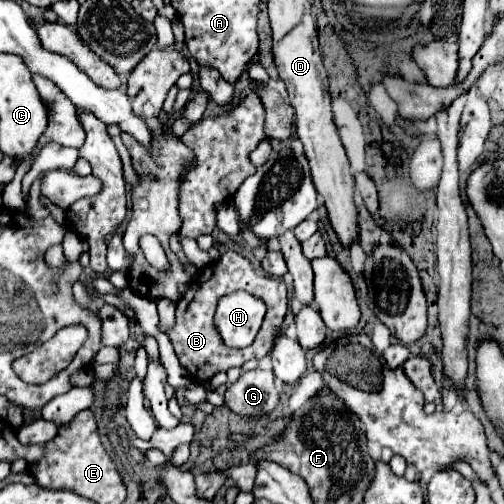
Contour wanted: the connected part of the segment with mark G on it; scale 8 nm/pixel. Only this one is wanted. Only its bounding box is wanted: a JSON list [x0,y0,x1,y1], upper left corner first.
[225,369,279,419]

